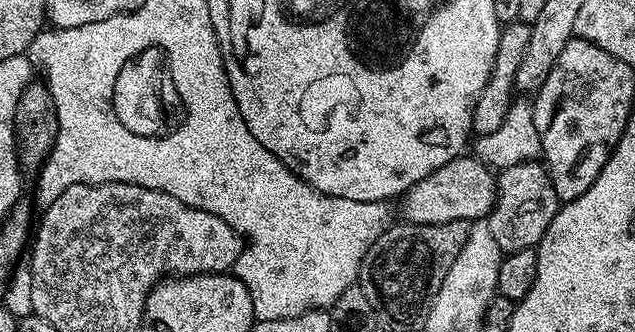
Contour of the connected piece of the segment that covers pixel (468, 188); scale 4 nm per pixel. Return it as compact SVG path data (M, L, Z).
M460 155L437 167L401 198L404 222L412 225L440 225L454 221L477 221L486 218L495 206L497 177L474 155Z

